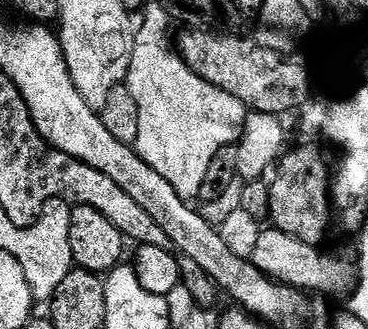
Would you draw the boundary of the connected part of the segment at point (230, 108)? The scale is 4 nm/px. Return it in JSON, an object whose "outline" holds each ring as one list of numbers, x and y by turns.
{"outline":[[161,19,147,20,131,43,129,71,125,75,124,86,137,107,135,152,150,171,161,175,166,182,174,185,198,185,211,171,213,158,224,147,232,148,237,143,245,124,247,109,235,97,225,94,210,83,204,83,194,71,185,66,180,54,174,48,173,51,169,48,169,43,165,40,166,20]]}

